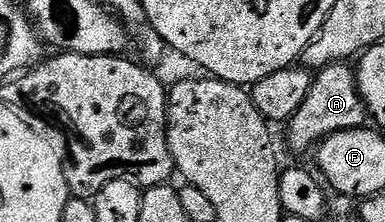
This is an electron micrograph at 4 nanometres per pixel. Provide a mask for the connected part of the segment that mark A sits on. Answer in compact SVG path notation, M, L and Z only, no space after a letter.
M336 62L313 74L307 100L299 104L299 112L287 123L289 146L293 150L312 151L324 138L344 130L360 130L366 125L365 102L357 87L357 76L352 65Z

